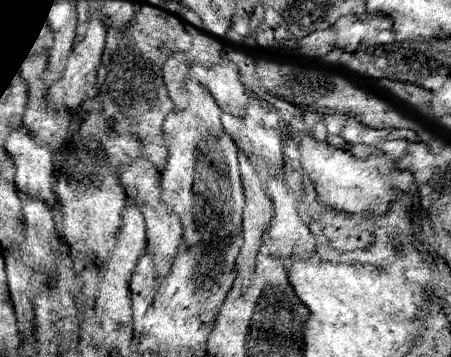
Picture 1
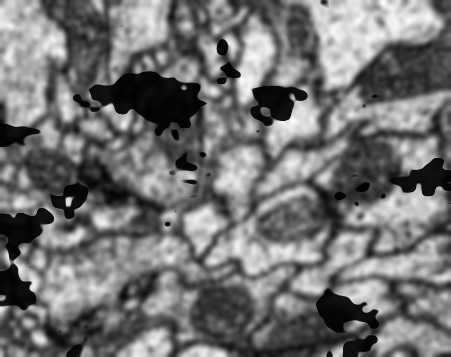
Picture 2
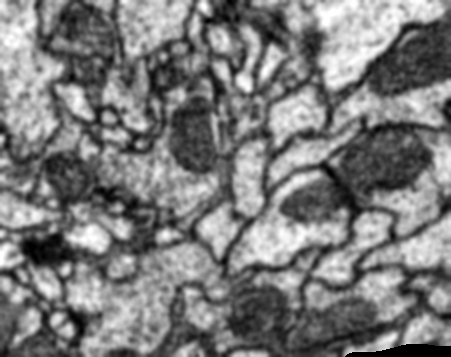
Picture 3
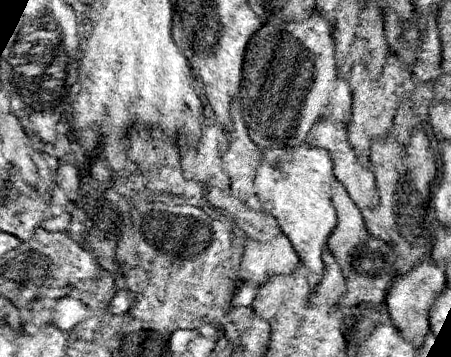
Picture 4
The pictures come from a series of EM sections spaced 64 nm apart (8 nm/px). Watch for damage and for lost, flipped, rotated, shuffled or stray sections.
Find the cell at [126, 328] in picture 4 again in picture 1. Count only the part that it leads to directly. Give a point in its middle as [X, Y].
[317, 45]

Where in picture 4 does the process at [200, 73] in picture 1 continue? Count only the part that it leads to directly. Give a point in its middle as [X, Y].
[259, 262]

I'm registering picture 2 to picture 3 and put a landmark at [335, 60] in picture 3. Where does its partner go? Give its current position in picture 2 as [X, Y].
[318, 65]

